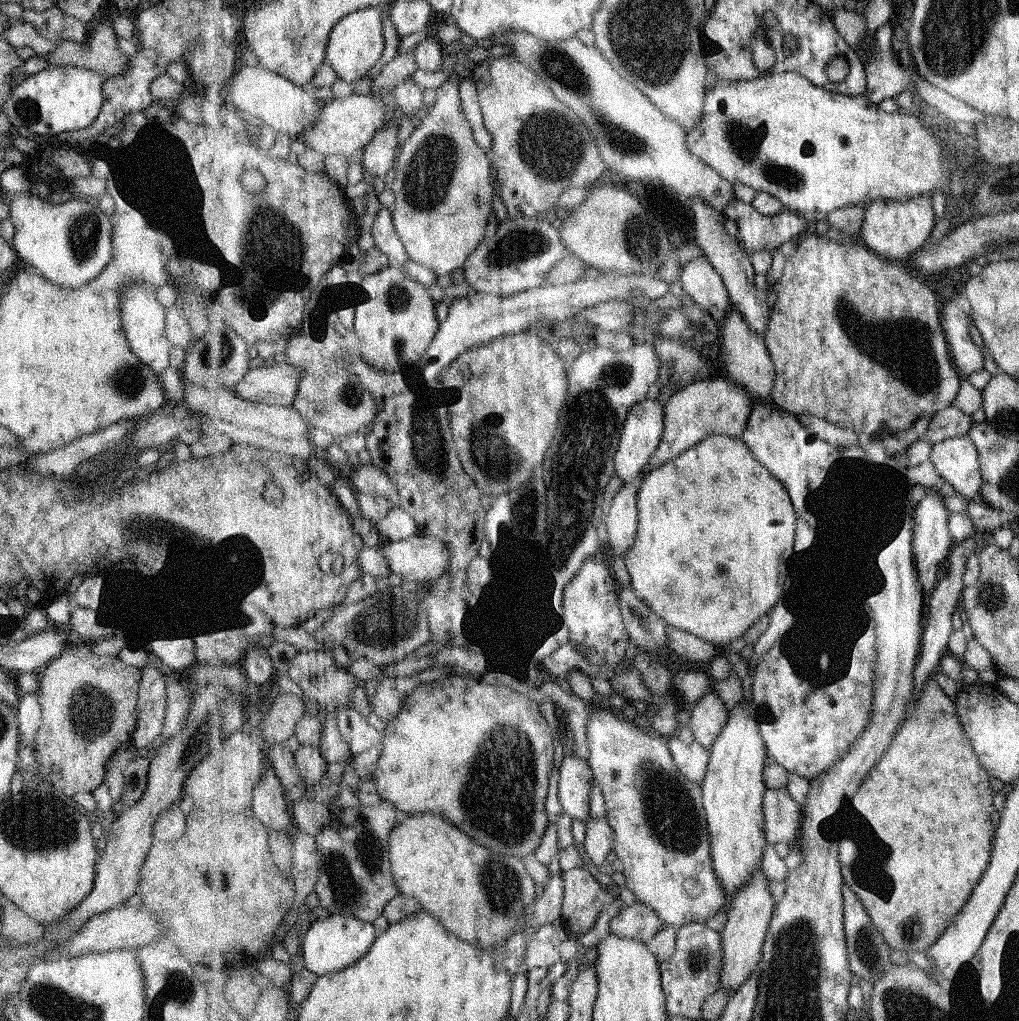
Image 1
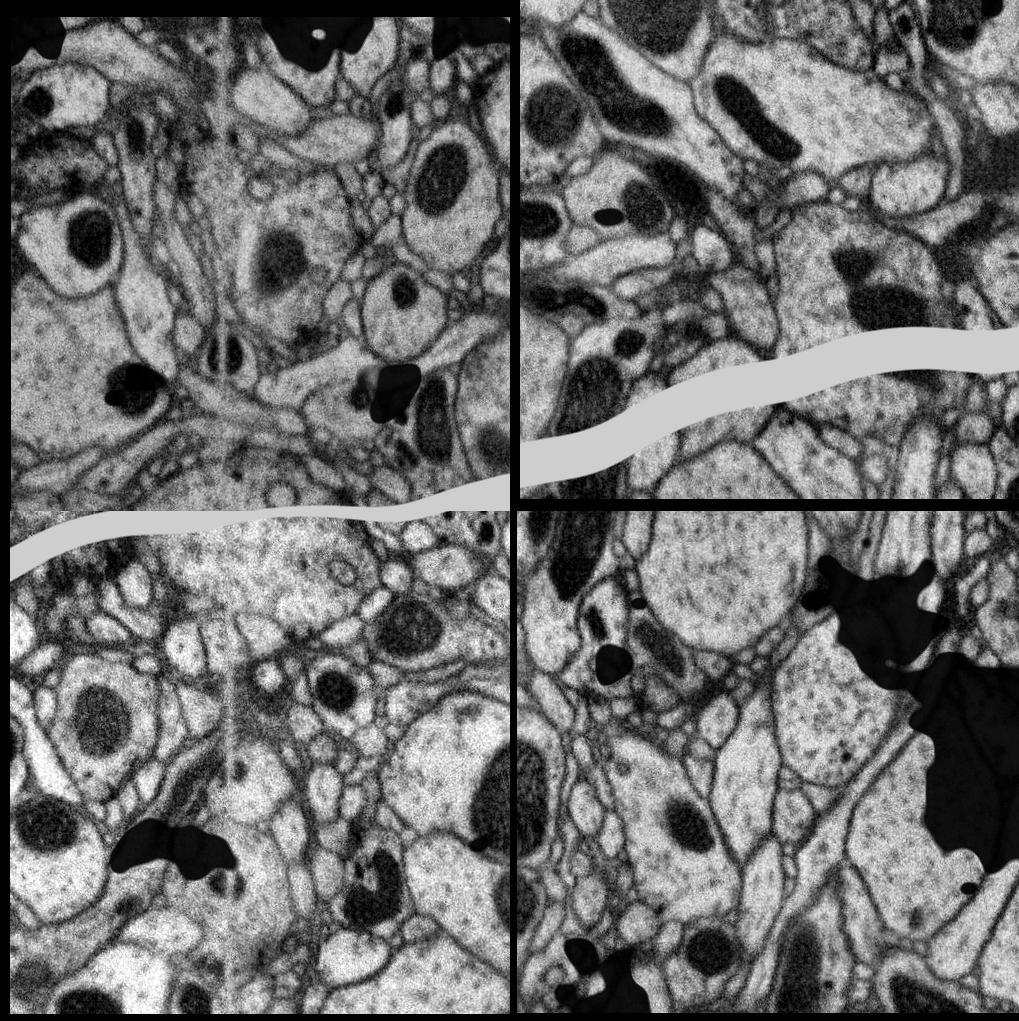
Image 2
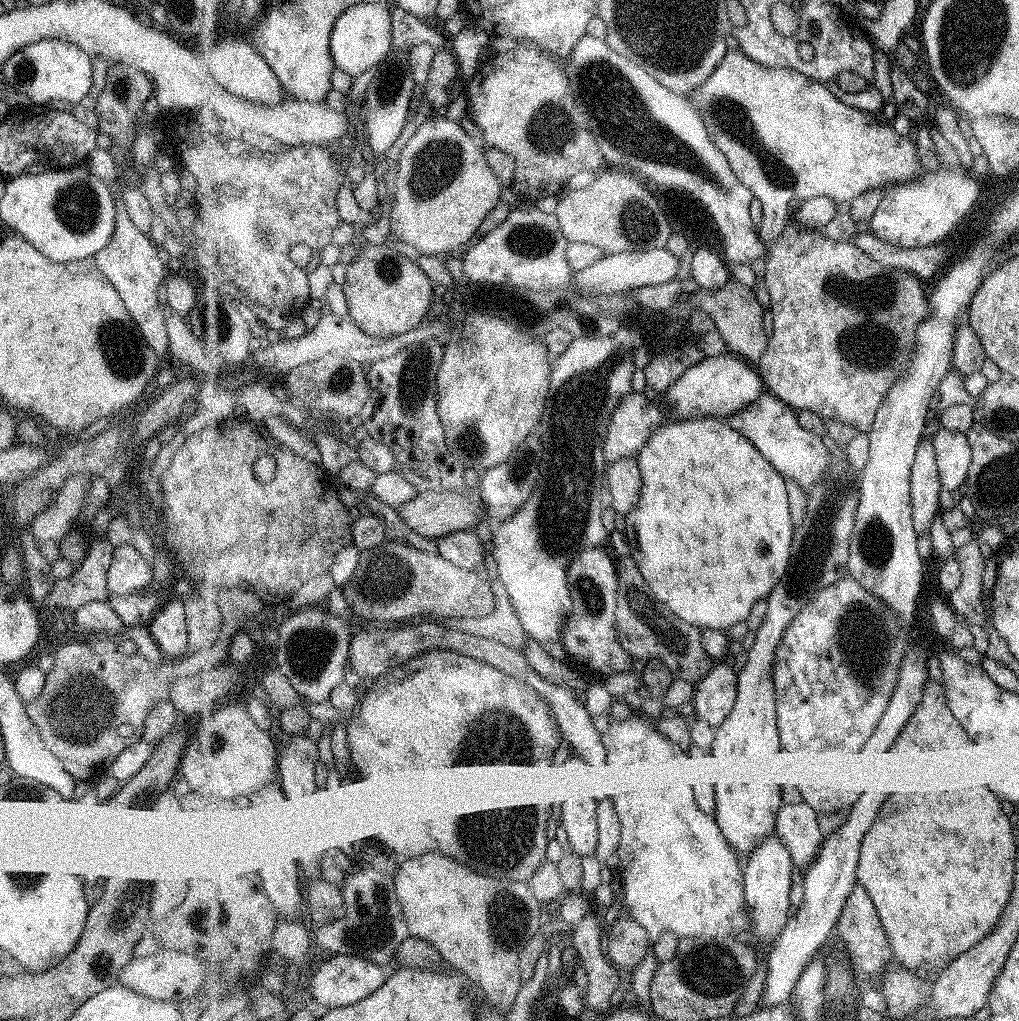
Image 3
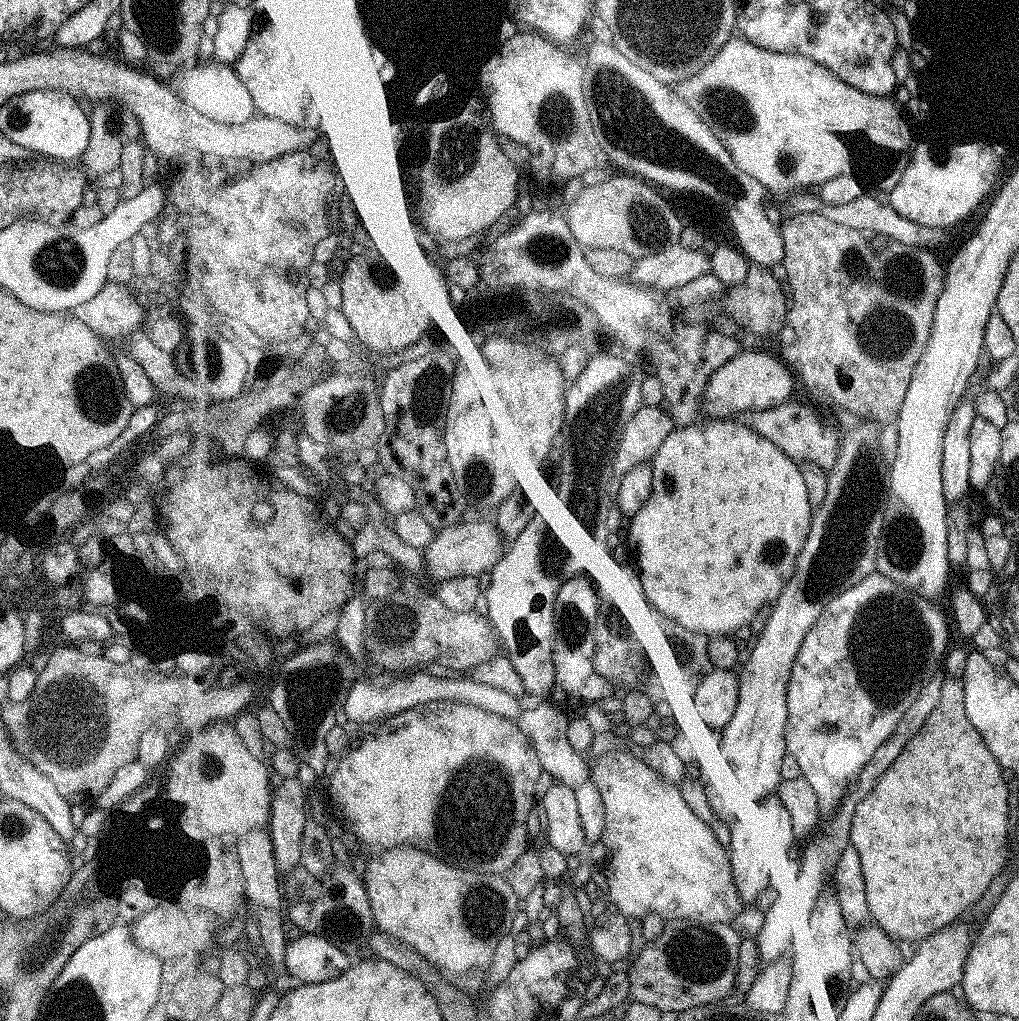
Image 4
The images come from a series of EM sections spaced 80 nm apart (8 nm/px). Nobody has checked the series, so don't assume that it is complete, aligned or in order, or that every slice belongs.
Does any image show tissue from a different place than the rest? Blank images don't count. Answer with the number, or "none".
none

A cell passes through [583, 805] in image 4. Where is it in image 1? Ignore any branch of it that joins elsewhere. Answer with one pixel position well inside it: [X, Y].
[599, 842]

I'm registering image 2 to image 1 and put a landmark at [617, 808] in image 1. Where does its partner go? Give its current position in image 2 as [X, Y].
[628, 815]

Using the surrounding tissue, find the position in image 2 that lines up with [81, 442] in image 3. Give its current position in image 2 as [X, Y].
[83, 471]

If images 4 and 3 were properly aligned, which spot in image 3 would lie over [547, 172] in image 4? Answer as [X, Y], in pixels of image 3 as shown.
[535, 174]

